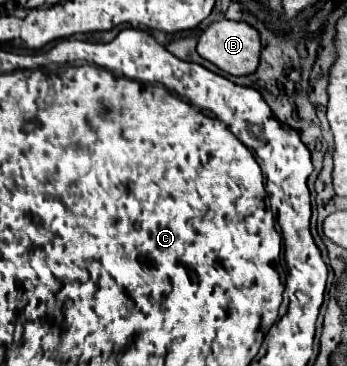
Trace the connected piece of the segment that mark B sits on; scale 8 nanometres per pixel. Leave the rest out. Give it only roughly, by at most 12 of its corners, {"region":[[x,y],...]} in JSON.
{"region":[[214,21],[198,55],[230,75],[254,73],[260,33],[244,21]]}

